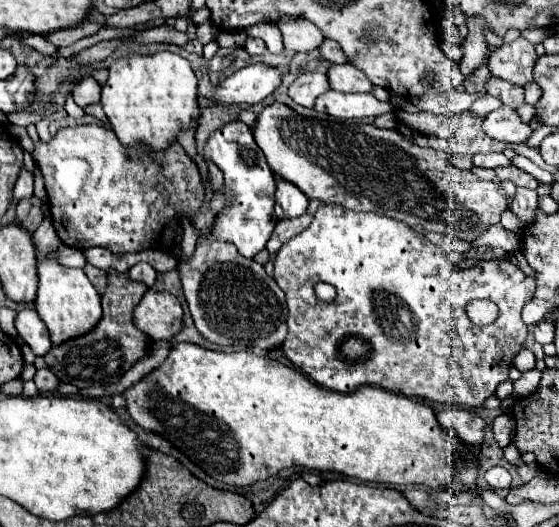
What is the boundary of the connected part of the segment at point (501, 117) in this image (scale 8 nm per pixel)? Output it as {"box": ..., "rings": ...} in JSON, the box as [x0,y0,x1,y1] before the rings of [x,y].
{"box":[483,105,531,143],"rings":[[[503,105],[483,119],[483,131],[503,143],[523,143],[531,135],[531,125],[523,123],[515,109]]]}

